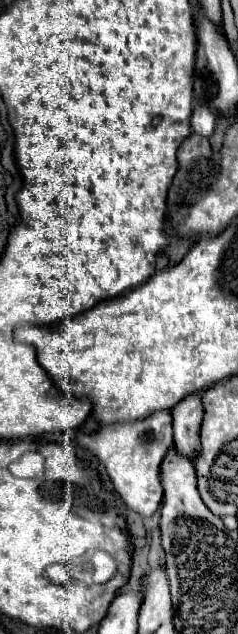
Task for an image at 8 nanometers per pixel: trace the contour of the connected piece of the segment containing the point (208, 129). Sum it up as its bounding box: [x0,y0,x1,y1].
[191,106,217,137]

